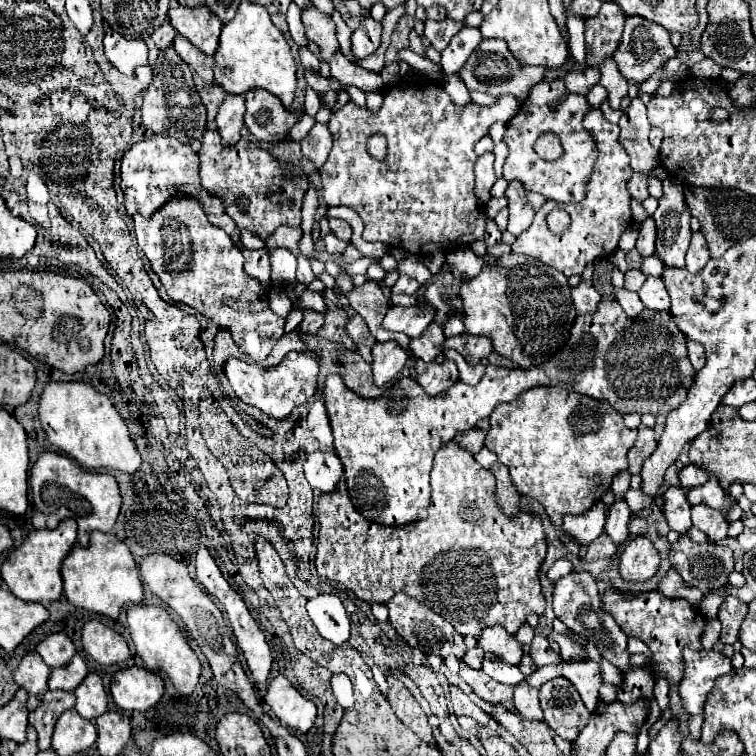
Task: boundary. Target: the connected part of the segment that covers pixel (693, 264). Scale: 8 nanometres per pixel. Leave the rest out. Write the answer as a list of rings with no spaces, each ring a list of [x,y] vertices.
[[[698,231],[698,233],[692,235],[692,243],[690,243],[690,249],[688,249],[688,255],[686,255],[686,269],[692,271],[692,273],[702,271],[704,265],[708,263],[708,259],[710,259],[710,253],[708,253],[706,239]]]

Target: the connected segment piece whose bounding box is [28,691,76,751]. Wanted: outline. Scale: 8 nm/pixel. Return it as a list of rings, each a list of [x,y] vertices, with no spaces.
[[[46,691],[38,709],[28,715],[30,725],[38,731],[40,751],[50,749],[50,737],[52,737],[52,729],[54,729],[56,719],[66,709],[72,709],[74,703],[76,703],[76,695],[72,691]]]

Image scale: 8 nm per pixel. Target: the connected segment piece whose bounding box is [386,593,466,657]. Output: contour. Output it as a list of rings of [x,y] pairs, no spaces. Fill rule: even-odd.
[[[396,593],[388,603],[388,621],[392,627],[396,629],[396,633],[414,649],[420,649],[426,655],[440,655],[440,657],[448,657],[448,655],[456,655],[462,657],[466,651],[464,639],[458,631],[454,631],[454,627],[440,617],[438,613],[434,613],[432,609],[428,609],[426,605],[422,605],[420,601],[404,595],[404,593]]]

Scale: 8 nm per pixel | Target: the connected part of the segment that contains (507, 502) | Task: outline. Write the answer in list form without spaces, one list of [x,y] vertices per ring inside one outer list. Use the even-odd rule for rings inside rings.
[[[496,461],[490,471],[496,477],[496,495],[498,495],[498,503],[502,507],[502,511],[512,517],[518,509],[520,509],[520,493],[516,491],[512,477],[508,475],[508,467],[504,467],[500,461]]]

